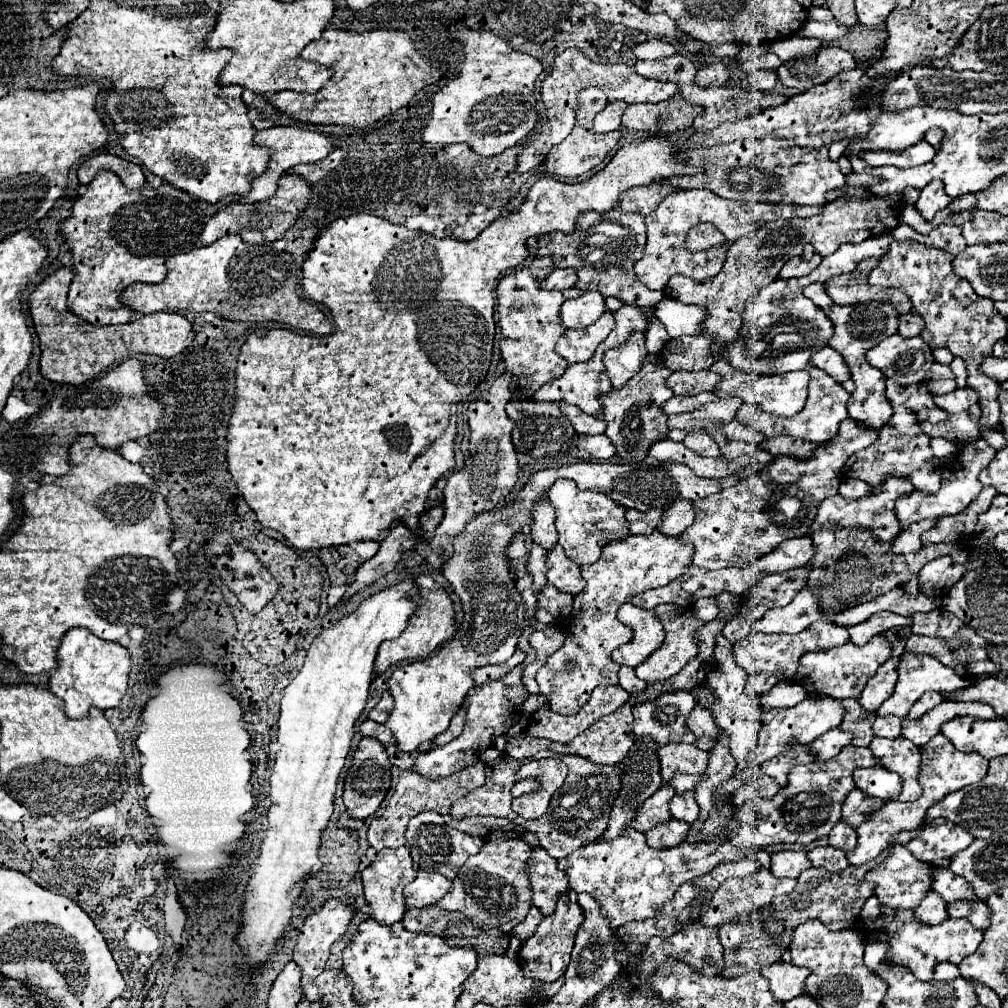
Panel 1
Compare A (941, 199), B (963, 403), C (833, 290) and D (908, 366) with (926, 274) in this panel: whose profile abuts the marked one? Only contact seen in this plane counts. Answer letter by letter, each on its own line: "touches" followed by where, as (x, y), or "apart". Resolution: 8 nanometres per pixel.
A: apart
B: touches (976, 391)
C: touches (888, 286)
D: touches (924, 342)

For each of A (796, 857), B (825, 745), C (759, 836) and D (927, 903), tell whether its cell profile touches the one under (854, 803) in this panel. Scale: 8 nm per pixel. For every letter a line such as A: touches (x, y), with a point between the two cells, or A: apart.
A: apart
B: apart
C: touches (843, 801)
D: apart

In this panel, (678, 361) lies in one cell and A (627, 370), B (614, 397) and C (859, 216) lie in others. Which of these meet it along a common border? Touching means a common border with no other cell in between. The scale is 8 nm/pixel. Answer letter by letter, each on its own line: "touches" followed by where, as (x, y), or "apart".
A: apart
B: touches (662, 361)
C: touches (711, 344)

